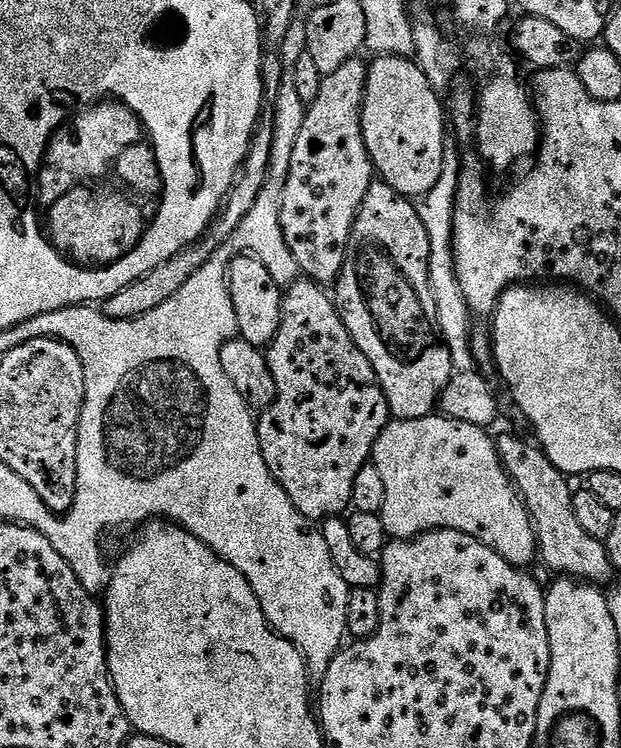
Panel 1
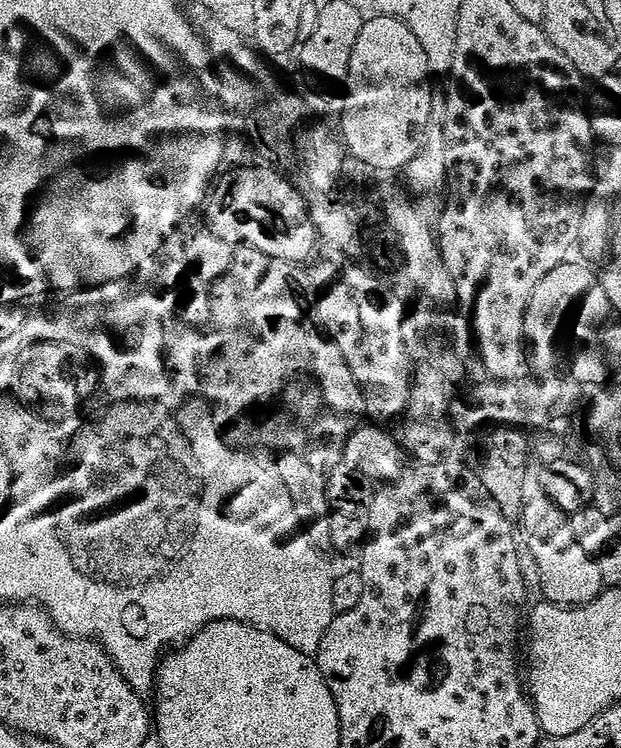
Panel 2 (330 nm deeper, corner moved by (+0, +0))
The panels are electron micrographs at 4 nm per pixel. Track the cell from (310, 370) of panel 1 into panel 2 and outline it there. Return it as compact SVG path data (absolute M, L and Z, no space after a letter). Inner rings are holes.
M240 246L236 248L234 262L222 278L211 283L210 318L201 326L180 326L177 332L169 331L166 336L166 367L176 385L185 394L199 394L210 405L212 422L216 425L228 447L237 450L256 450L252 448L277 448L277 453L293 452L298 458L306 458L310 466L319 472L329 473L334 466L344 463L344 451L350 434L361 427L366 416L366 397L358 386L350 366L346 366L346 358L342 358L342 350L320 327L316 319L316 288L312 285L311 275L301 266L281 259L262 254L257 248Z

